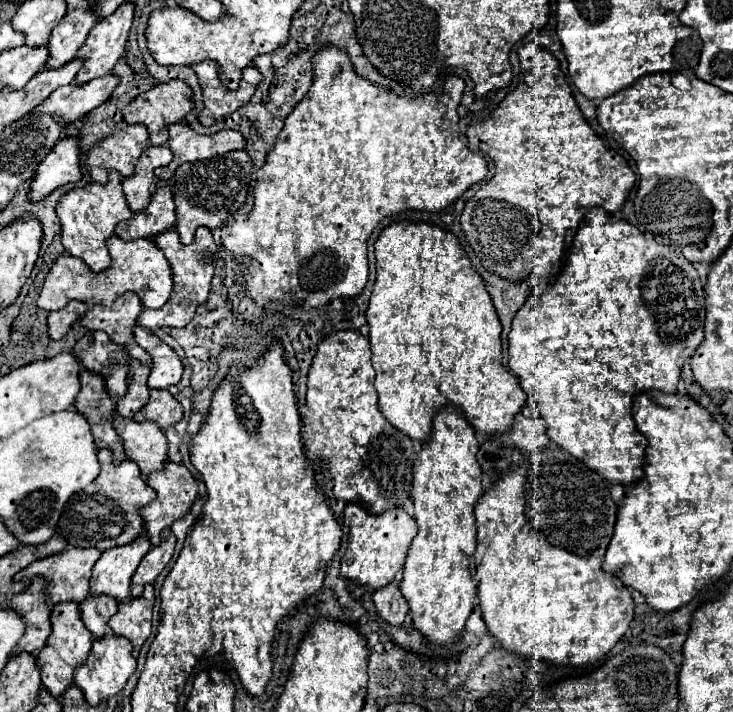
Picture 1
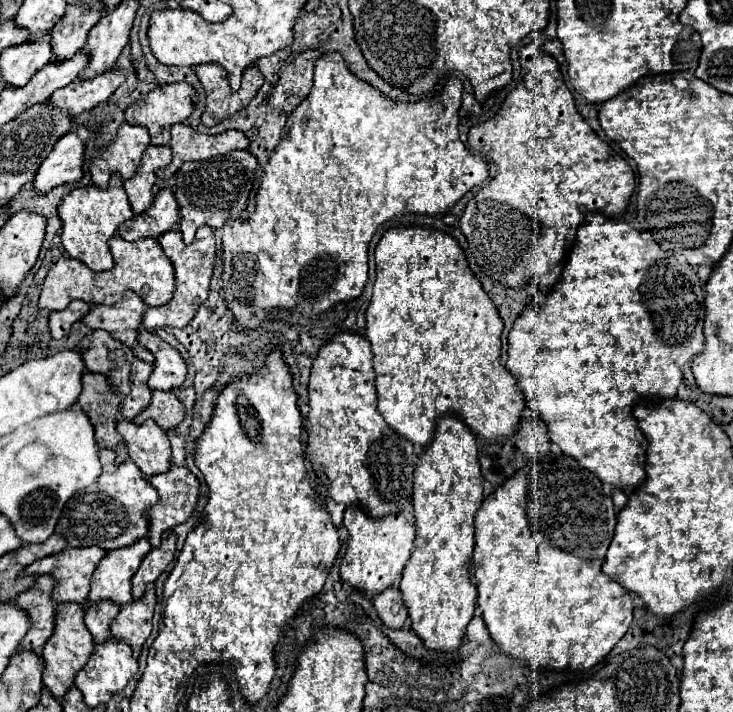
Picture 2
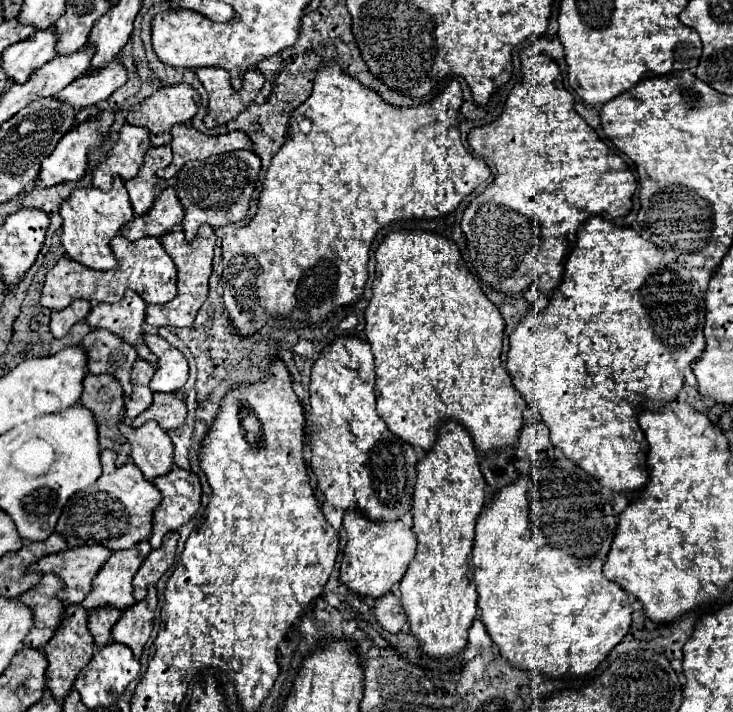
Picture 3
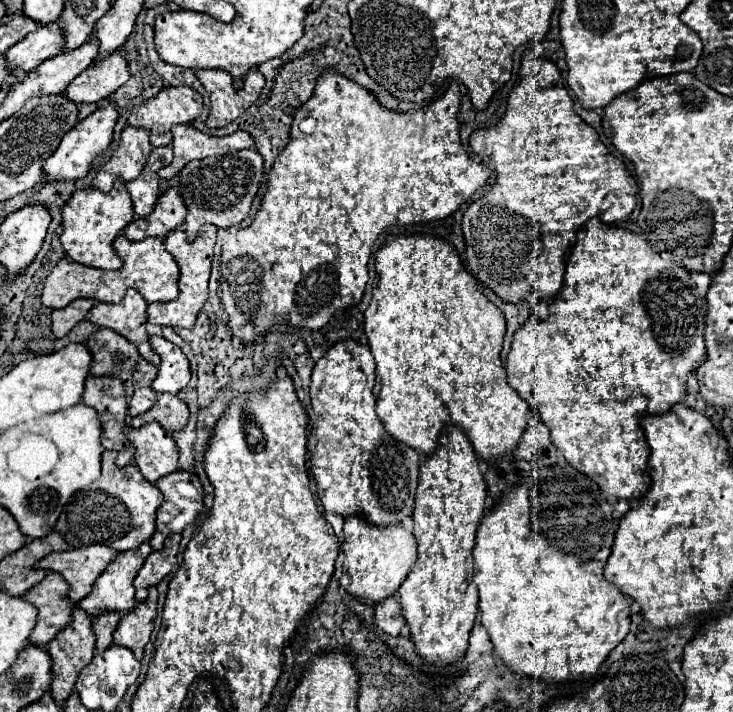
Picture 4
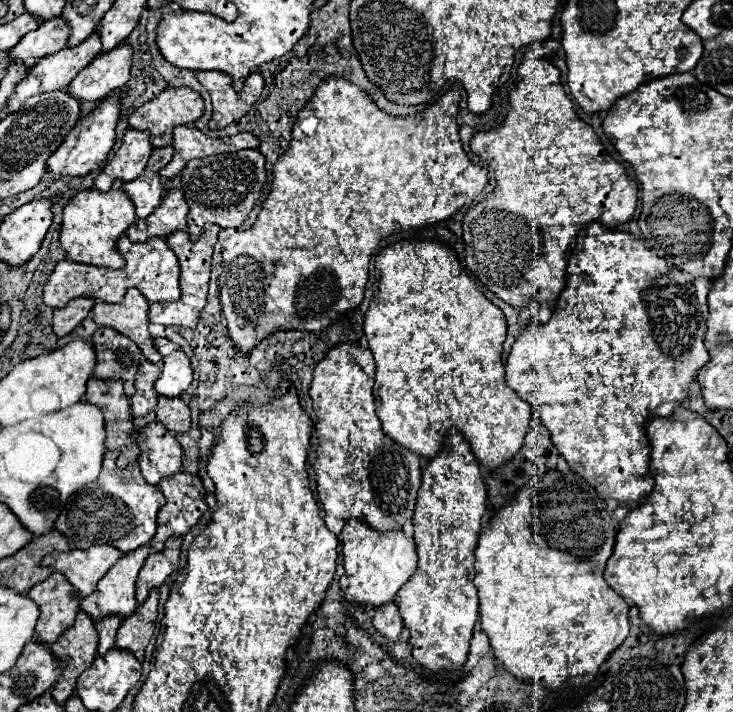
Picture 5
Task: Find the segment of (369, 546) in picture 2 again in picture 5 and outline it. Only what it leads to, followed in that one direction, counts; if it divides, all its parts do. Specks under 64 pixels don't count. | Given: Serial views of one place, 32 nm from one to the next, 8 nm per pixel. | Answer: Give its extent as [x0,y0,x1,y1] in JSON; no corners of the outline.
[340,520,416,608]

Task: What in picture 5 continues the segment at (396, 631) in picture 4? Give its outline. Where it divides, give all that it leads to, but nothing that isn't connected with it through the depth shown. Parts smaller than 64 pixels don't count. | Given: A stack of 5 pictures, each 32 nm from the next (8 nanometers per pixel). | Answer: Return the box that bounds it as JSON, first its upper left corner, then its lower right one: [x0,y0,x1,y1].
[374,602,402,640]

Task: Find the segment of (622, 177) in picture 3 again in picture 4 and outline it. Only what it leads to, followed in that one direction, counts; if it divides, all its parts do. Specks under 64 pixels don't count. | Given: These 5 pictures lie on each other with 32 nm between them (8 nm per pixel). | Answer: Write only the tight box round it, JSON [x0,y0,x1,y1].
[462,49,638,304]

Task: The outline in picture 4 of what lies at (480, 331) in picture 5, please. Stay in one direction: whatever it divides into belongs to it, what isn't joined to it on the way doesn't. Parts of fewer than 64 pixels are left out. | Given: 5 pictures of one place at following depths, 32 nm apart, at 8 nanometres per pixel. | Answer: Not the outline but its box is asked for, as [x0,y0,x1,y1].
[364,236,530,462]

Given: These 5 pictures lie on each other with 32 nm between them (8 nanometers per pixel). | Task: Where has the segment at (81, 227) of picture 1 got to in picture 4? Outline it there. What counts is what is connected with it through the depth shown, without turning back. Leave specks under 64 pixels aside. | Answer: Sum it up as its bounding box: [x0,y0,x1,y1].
[60,180,134,270]

